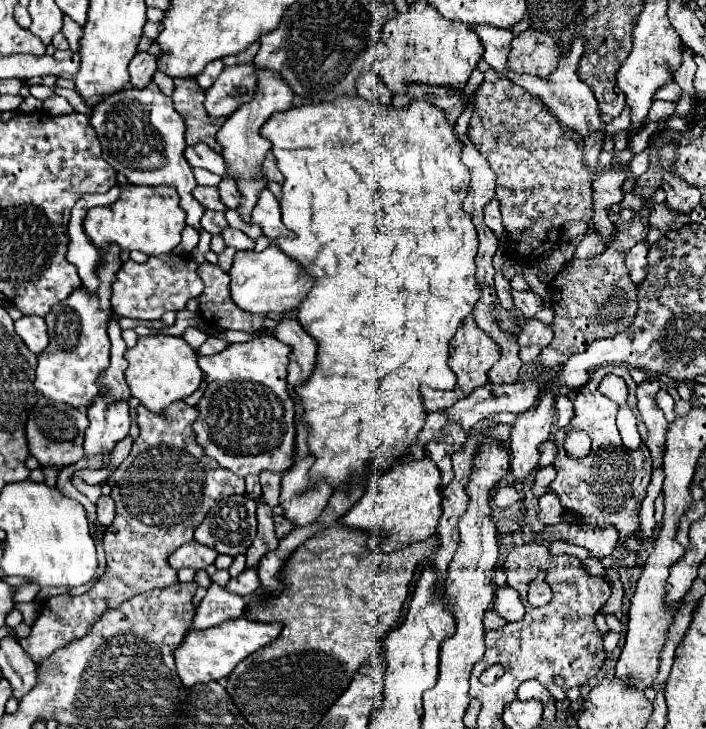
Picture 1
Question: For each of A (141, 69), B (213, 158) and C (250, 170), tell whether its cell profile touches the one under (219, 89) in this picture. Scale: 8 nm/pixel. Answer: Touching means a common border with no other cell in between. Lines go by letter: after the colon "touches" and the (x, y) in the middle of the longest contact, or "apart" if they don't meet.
A: apart
B: apart
C: touches (252, 95)

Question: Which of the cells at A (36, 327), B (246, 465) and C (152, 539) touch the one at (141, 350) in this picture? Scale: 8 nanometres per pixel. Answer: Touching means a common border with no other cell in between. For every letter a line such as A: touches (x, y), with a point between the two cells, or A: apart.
A: apart
B: touches (200, 367)
C: touches (165, 410)

